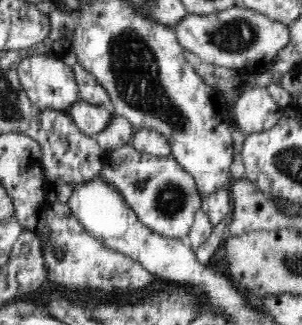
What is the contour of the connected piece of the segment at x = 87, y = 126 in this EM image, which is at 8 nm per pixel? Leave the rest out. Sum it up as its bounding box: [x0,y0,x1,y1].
[66,100,113,136]

